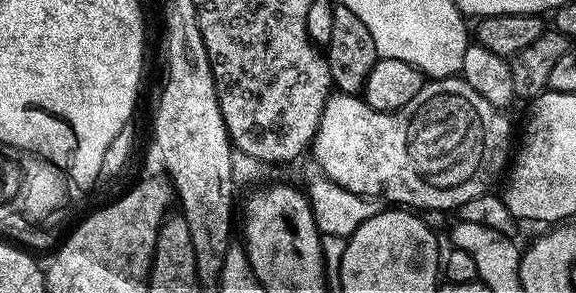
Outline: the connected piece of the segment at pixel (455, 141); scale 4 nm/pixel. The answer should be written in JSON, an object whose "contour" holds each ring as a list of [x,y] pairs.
{"contour":[[[461,76],[439,77],[433,82],[433,85],[434,121],[398,121],[400,119],[398,113],[381,113],[376,111],[361,96],[352,93],[341,93],[339,91],[332,92],[323,109],[323,115],[320,117],[319,127],[312,144],[312,154],[314,153],[315,159],[318,160],[317,168],[325,177],[332,179],[340,187],[344,187],[353,193],[359,193],[362,197],[381,199],[383,202],[393,203],[398,207],[413,207],[418,211],[423,211],[422,209],[457,210],[464,203],[468,203],[468,199],[476,199],[491,192],[495,188],[493,186],[494,180],[498,176],[498,180],[503,176],[504,170],[511,160],[512,142],[516,137],[516,129],[510,126],[509,119],[502,114],[505,112],[499,106],[488,103],[488,99],[484,99],[484,95],[480,95],[480,91],[472,91],[470,84],[463,81]]]}

